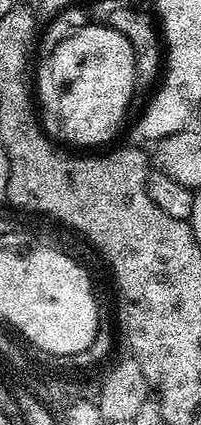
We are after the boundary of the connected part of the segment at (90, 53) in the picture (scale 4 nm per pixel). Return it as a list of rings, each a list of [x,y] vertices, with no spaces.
[[[88,25],[77,29],[73,37],[65,37],[49,56],[49,63],[59,94],[59,123],[64,137],[79,149],[95,149],[98,143],[109,142],[118,133],[131,98],[137,95],[133,45],[109,25]]]

